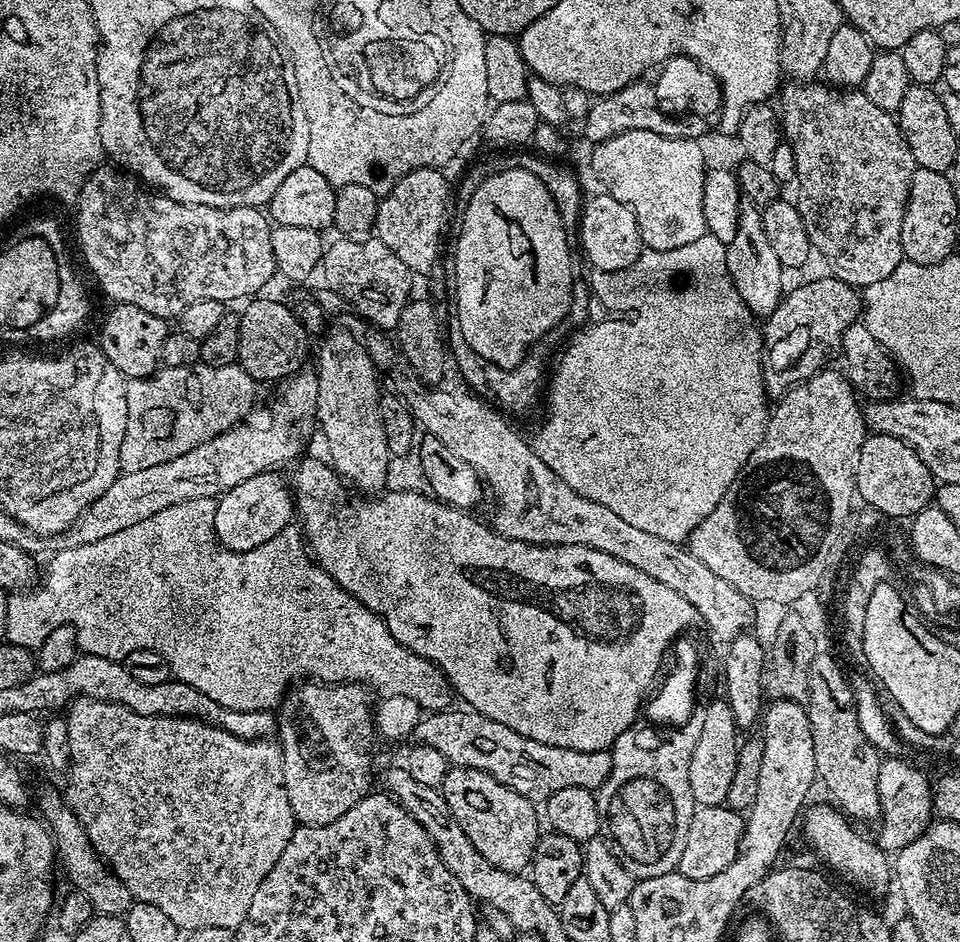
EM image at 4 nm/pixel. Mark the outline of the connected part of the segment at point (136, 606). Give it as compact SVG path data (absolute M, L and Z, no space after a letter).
M191 500L178 506L170 506L159 514L154 514L154 518L145 518L143 522L137 522L126 530L118 530L118 534L110 534L110 538L102 538L102 542L90 542L82 545L81 548L58 553L49 562L48 569L45 572L43 569L38 583L31 591L21 590L7 597L9 600L4 608L4 636L8 640L5 641L14 648L37 650L36 648L42 647L47 642L48 635L55 628L69 624L76 631L76 644L83 655L95 656L98 660L124 662L130 654L135 652L155 652L168 665L169 673L179 683L192 686L219 708L229 708L235 712L266 712L275 709L289 689L297 682L307 681L304 680L307 676L312 679L309 681L319 682L324 686L340 686L345 683L343 680L349 680L348 684L352 686L356 686L354 685L356 683L369 684L370 687L376 688L377 697L401 696L406 700L414 701L428 714L436 714L449 707L448 700L444 697L445 685L438 678L436 681L435 676L430 672L432 670L429 665L421 657L414 656L401 648L388 633L388 629L380 623L379 616L375 616L357 600L353 600L347 592L340 589L320 571L310 559L309 553L302 547L302 536L299 531L279 532L274 538L270 538L270 542L262 542L262 546L249 552L227 552L216 543L214 537L213 507L213 501L210 500Z

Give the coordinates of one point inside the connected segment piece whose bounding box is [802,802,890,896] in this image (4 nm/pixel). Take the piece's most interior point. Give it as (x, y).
(824, 828)

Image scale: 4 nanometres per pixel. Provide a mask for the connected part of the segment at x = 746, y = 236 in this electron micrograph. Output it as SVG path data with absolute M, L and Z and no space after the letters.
M747 202L741 203L738 230L734 234L734 242L726 246L728 250L726 266L734 282L734 290L738 290L738 298L742 298L742 302L756 318L766 318L774 314L774 310L779 306L786 292L786 287L784 288L785 269L780 267L777 255L774 254L764 233L761 209Z

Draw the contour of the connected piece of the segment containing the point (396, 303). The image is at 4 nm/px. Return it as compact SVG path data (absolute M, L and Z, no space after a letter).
M340 239L342 240L336 240L332 245L329 243L325 247L324 252L318 258L318 266L314 266L311 279L316 280L318 287L325 288L326 291L333 292L336 296L341 296L352 307L349 309L360 319L368 321L373 328L377 330L395 329L396 323L400 321L402 310L410 303L410 297L413 295L413 293L411 294L413 277L410 275L408 267L398 258L394 258L394 254L390 254L390 250L386 250L386 246L382 246L382 242L378 239Z

